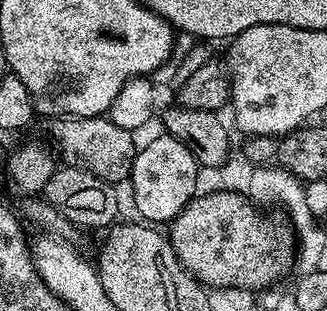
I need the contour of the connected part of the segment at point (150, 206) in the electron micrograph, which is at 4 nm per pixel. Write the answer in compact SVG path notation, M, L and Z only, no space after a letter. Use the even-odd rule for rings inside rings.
M159 135L149 145L139 146L130 186L132 185L132 201L148 223L171 223L173 219L188 206L197 196L196 184L200 181L201 166L196 164L194 155L186 143L178 143L178 139L167 135Z

